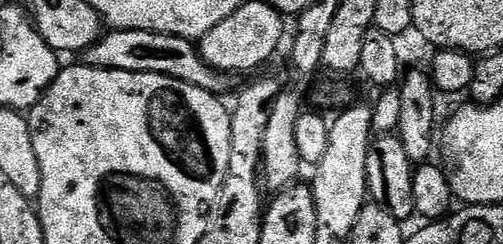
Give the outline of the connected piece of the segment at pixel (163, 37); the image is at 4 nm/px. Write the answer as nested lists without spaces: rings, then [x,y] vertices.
[[[109,30],[101,34],[100,39],[83,52],[83,62],[89,67],[105,67],[111,71],[129,71],[130,73],[154,73],[165,75],[178,81],[186,81],[186,85],[194,85],[198,89],[206,89],[213,93],[221,93],[228,87],[229,76],[222,71],[215,71],[200,55],[200,48],[191,39],[183,39],[177,35],[167,35],[157,31]]]

